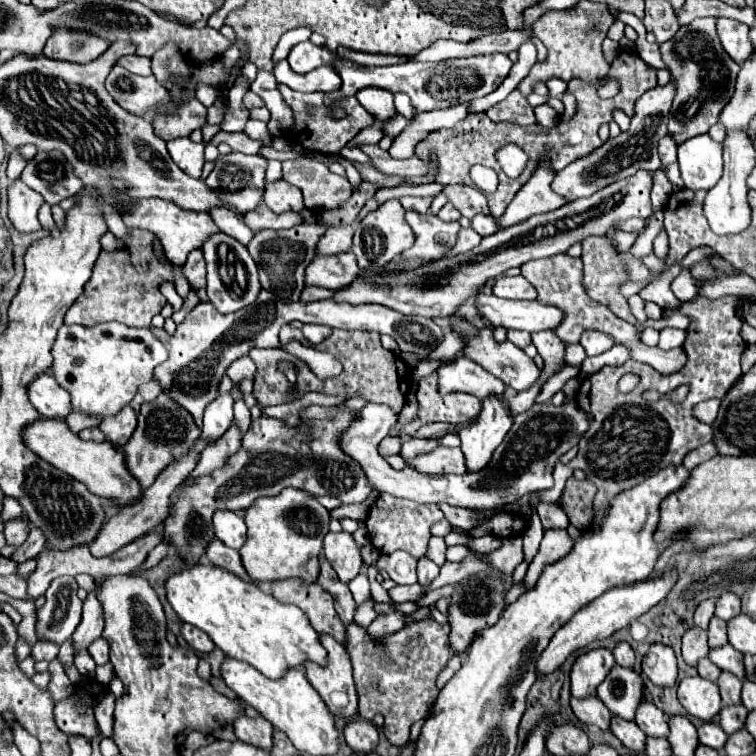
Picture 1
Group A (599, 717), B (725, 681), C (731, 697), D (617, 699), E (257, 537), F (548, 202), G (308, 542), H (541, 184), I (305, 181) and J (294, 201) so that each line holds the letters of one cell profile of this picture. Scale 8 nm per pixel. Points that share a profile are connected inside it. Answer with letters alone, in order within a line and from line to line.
A
B C
D
E G
F H
I
J

